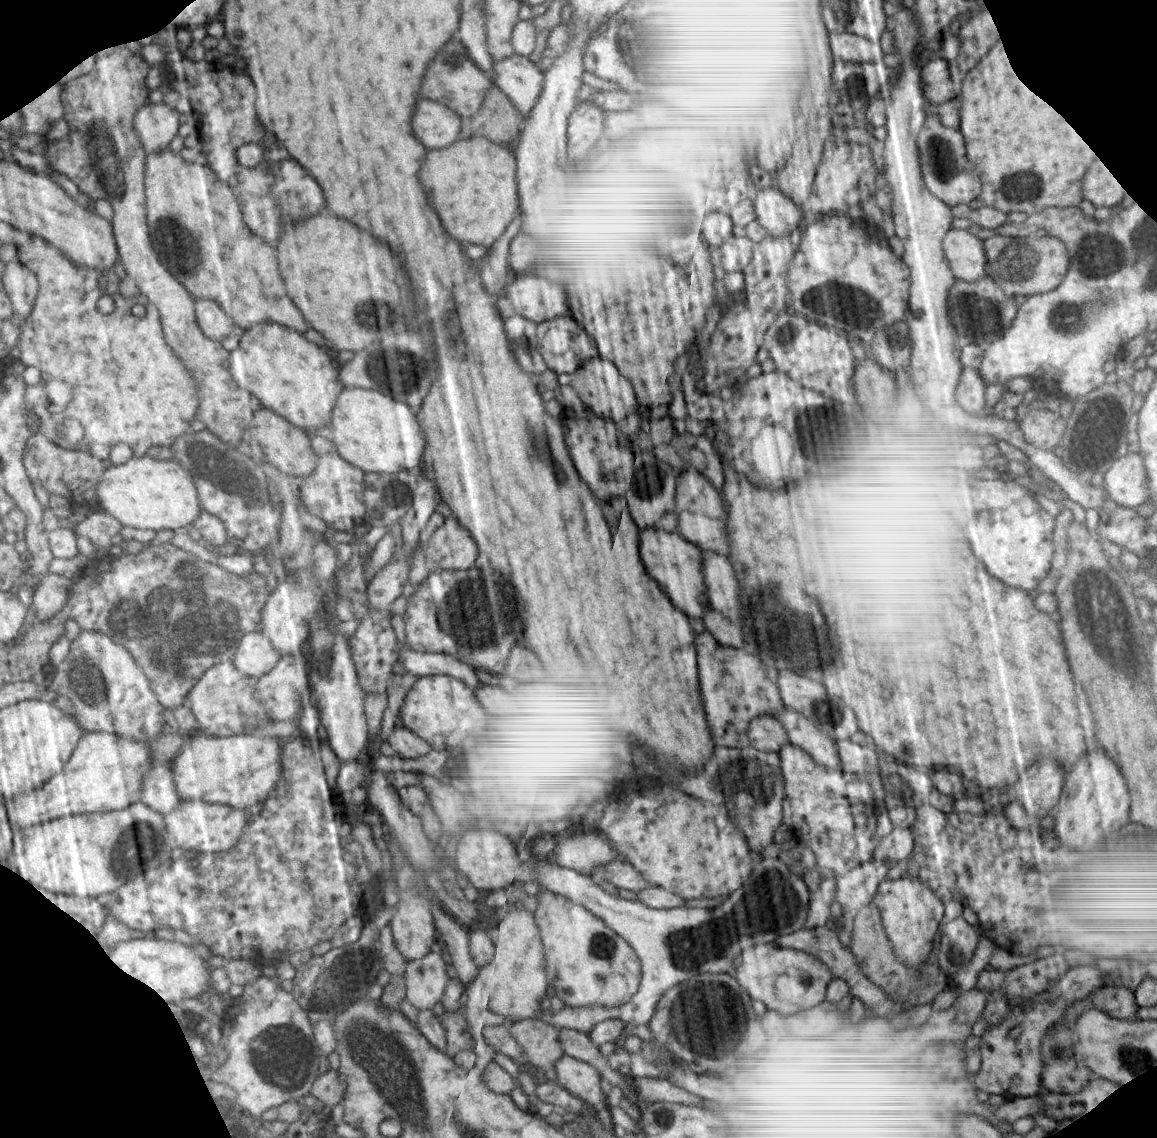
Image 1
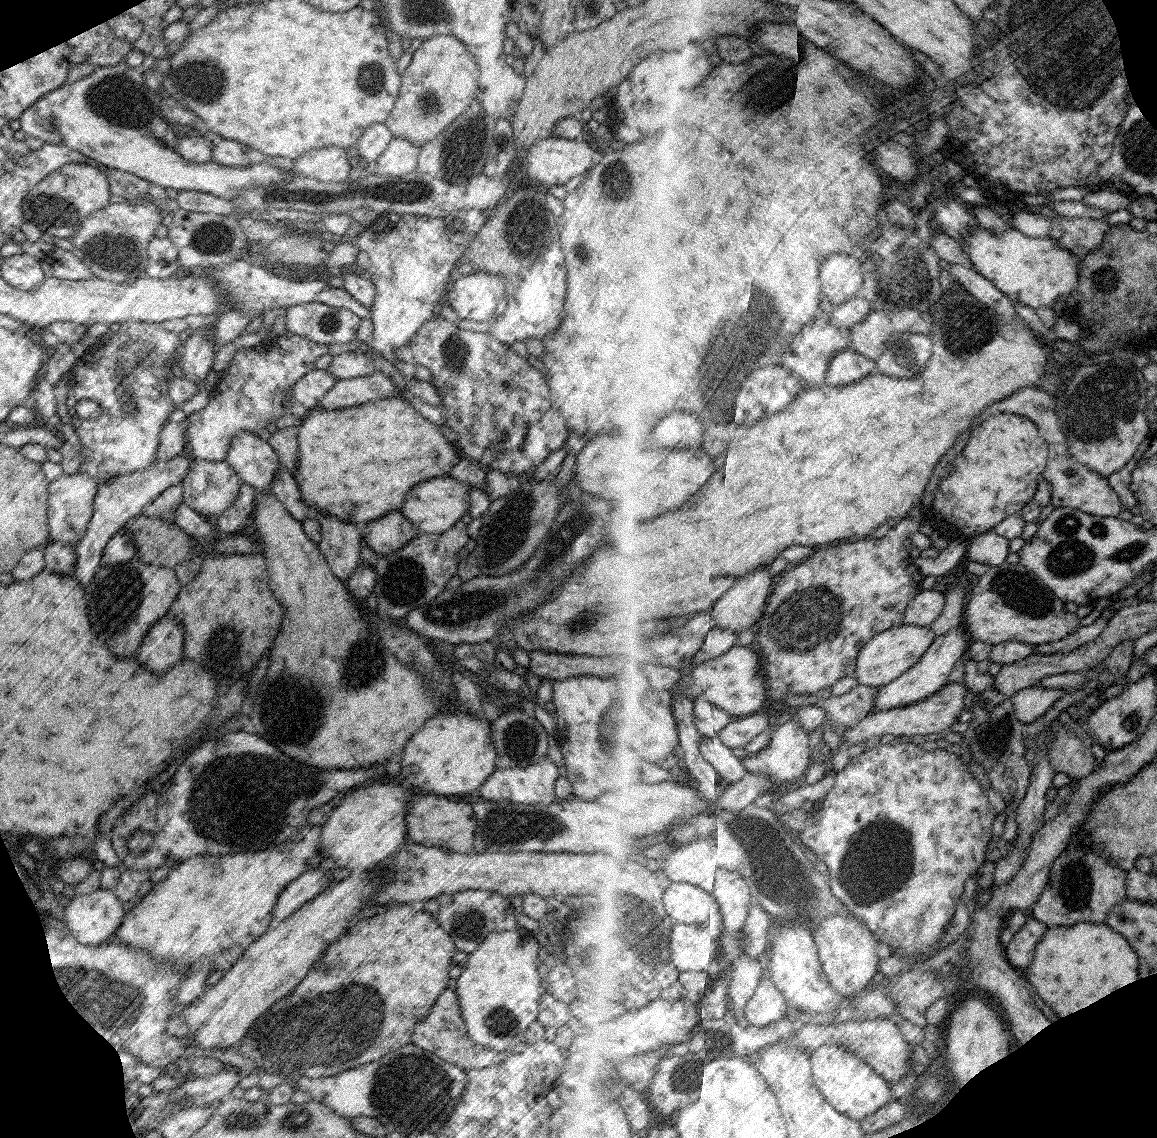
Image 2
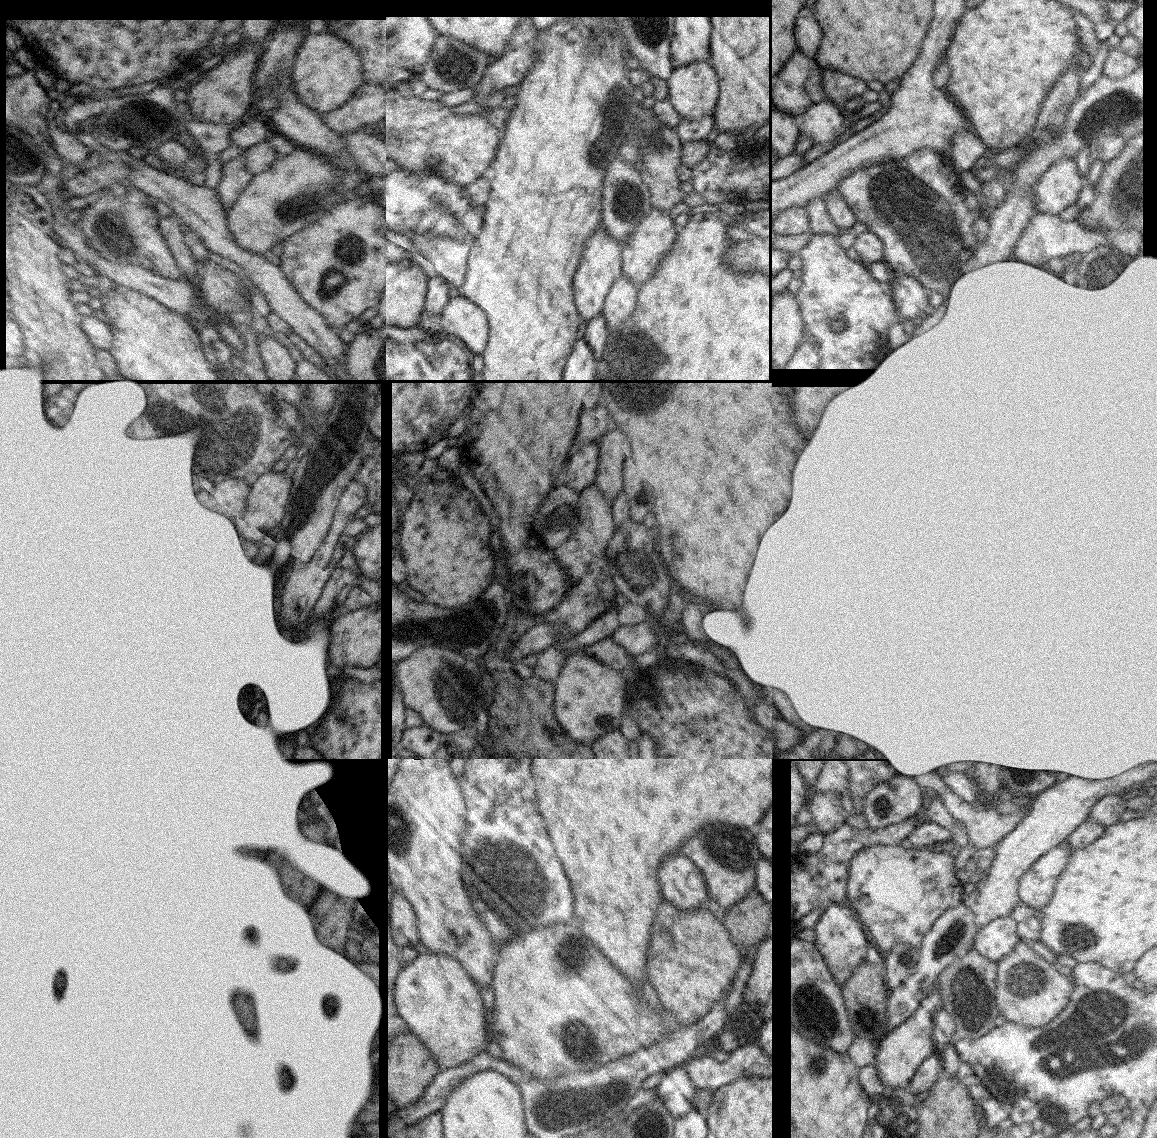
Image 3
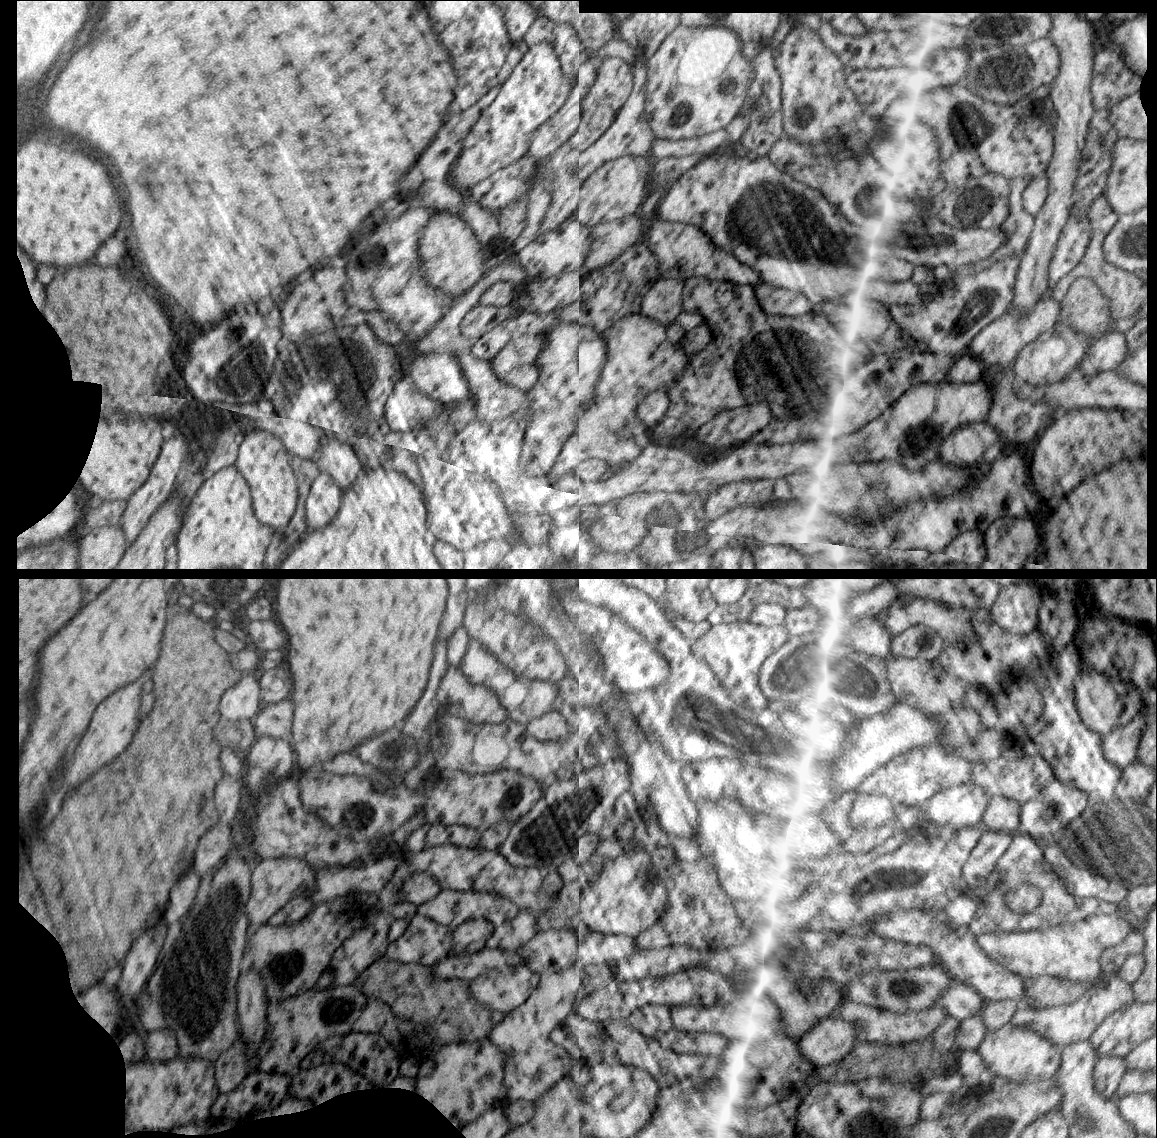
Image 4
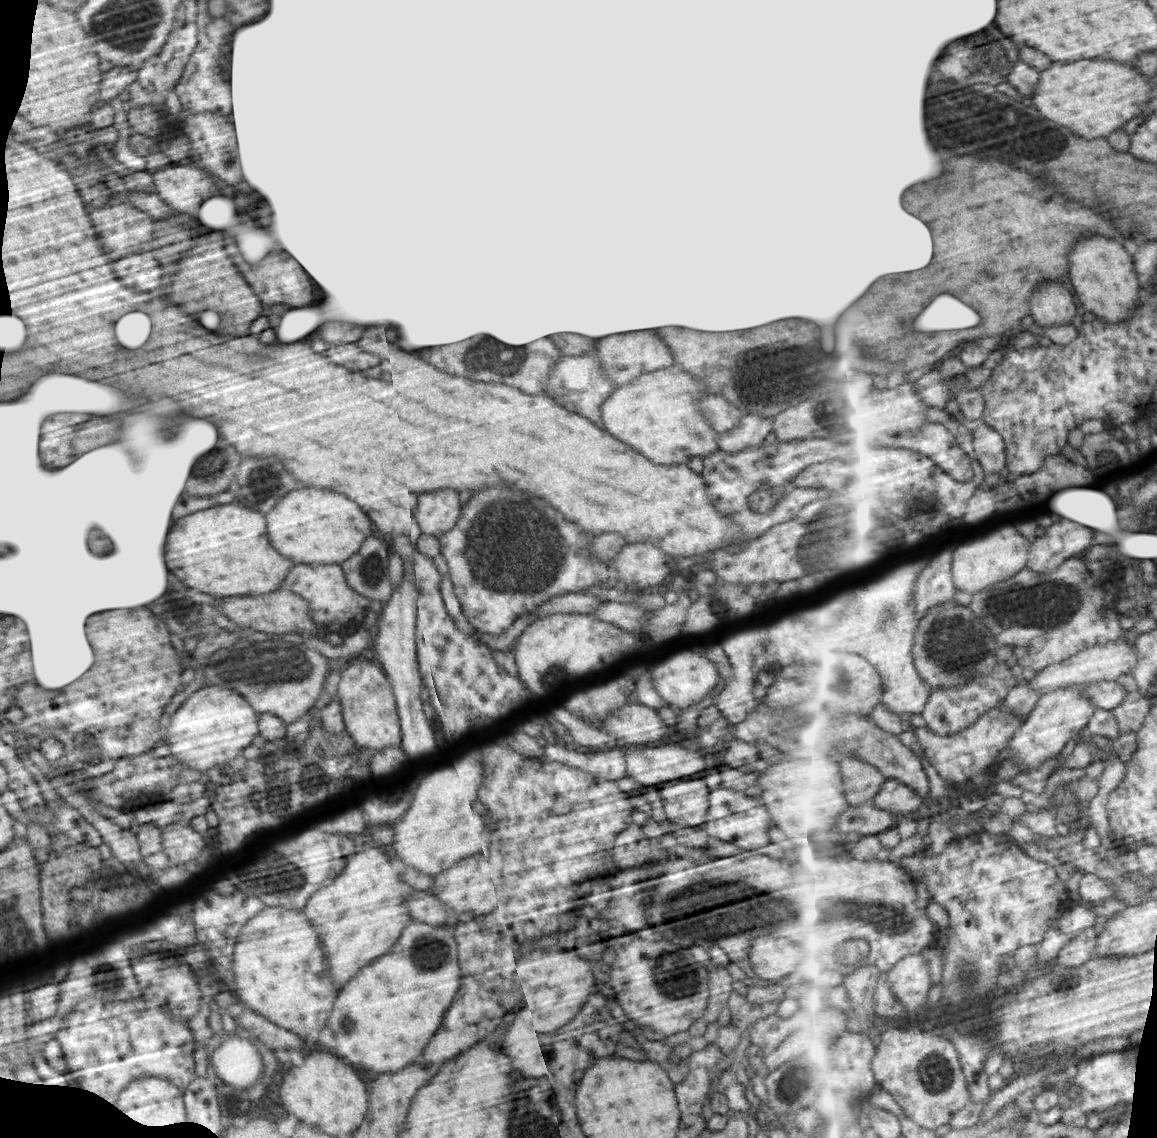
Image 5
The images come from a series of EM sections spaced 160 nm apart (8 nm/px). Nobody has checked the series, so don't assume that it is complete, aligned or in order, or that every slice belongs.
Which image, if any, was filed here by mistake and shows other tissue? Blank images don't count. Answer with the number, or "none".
4

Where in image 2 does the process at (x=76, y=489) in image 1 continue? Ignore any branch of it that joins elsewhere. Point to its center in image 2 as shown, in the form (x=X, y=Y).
(x=443, y=1031)

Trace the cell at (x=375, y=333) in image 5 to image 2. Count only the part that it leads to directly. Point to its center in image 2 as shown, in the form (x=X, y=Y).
(x=390, y=531)

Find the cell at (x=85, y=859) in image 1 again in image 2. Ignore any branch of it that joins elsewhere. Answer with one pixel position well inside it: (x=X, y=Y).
(x=849, y=1083)

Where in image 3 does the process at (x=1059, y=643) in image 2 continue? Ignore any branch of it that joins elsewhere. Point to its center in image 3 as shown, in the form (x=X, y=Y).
(x=236, y=177)

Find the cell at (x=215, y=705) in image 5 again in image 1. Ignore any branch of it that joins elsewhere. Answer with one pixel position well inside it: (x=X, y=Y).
(x=142, y=493)

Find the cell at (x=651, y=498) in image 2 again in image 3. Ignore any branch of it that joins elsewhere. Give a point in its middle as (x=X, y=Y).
(x=599, y=271)

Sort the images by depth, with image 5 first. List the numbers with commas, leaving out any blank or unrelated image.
5, 1, 3, 2

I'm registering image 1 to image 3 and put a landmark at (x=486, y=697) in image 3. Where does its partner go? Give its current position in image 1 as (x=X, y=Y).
(x=819, y=958)

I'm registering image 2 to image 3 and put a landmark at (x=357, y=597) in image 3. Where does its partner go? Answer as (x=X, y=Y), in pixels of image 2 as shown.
(x=697, y=734)

